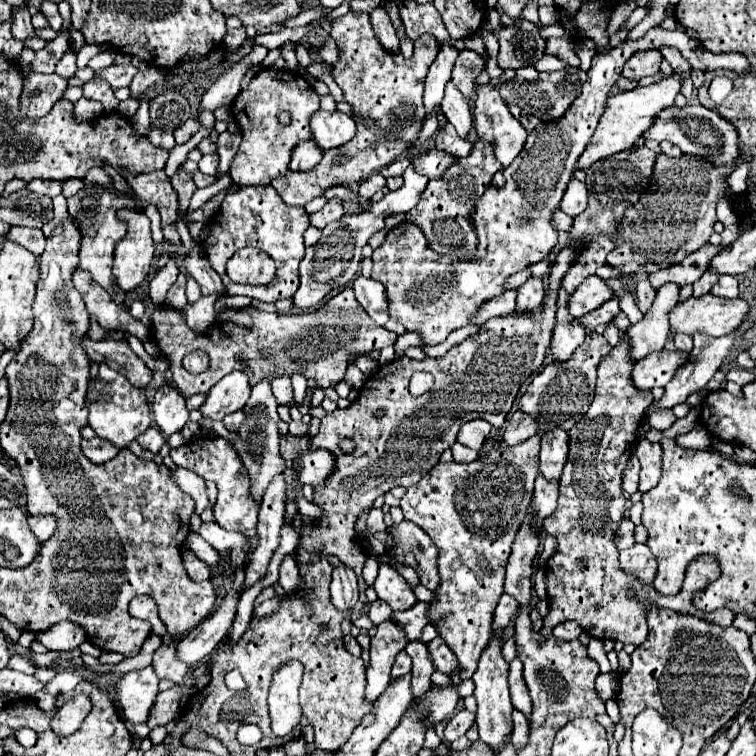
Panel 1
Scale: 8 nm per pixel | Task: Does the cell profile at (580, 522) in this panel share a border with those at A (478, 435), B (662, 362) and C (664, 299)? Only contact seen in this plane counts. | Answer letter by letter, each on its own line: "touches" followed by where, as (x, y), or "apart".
A: apart
B: touches (632, 381)
C: touches (628, 347)

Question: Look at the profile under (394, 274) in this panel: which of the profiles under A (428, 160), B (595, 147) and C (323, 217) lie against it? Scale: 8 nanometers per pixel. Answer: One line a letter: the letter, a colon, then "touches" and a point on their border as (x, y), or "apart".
A: apart
B: touches (592, 133)
C: apart

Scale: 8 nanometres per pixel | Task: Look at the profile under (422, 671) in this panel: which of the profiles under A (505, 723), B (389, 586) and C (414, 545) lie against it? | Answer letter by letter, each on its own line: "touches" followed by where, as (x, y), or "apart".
A: apart
B: apart
C: apart

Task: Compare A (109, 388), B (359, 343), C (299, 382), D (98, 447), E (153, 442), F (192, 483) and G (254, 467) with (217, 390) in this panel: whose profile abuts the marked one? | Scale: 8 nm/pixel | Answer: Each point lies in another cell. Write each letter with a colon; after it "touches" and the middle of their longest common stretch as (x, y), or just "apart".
A: apart
B: touches (229, 373)
C: apart
D: apart
E: apart
F: apart
G: touches (248, 397)

